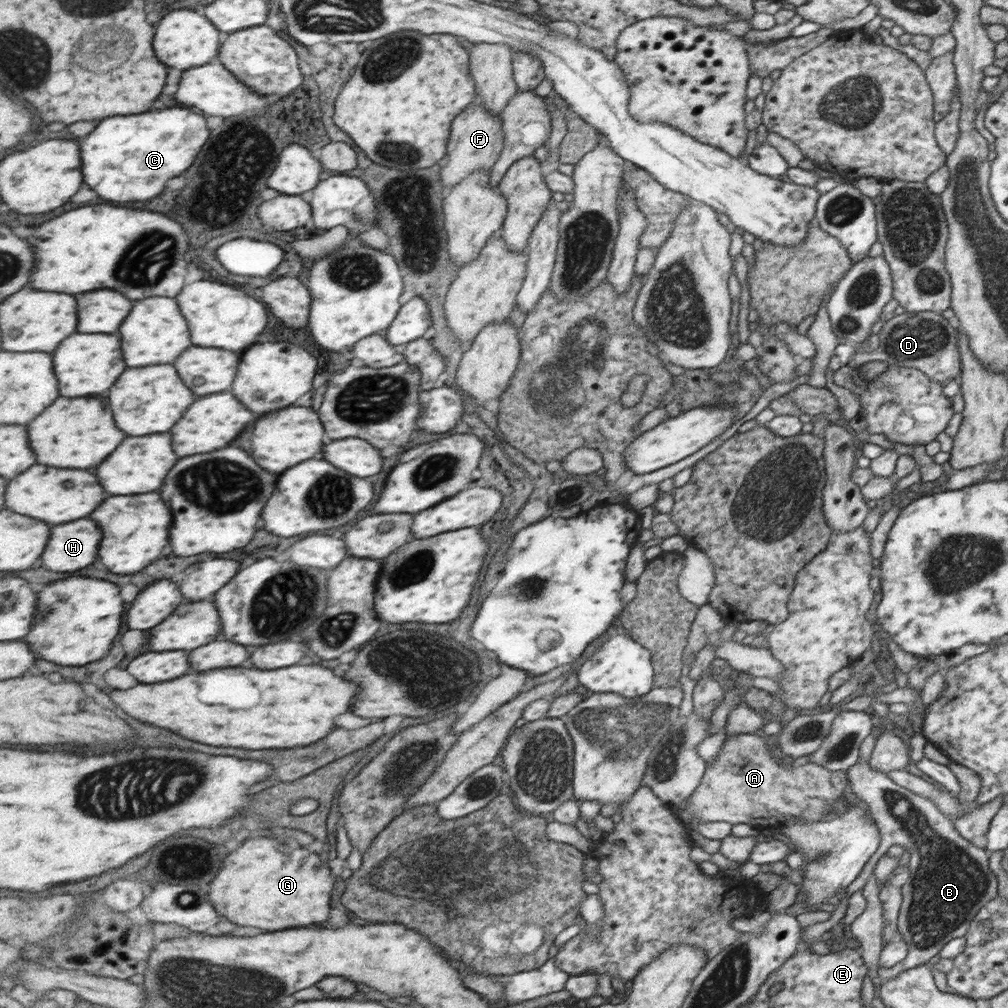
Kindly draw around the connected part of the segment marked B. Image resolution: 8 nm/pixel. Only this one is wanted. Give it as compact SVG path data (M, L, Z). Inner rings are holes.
M865 761L857 763L857 766L850 766L846 773L852 792L868 807L871 818L880 831L881 846L877 847L877 854L873 854L871 862L882 856L885 848L891 844L899 844L909 852L908 878L900 887L902 903L896 920L898 938L905 941L908 951L905 958L891 968L878 967L876 971L878 976L889 980L891 976L899 974L902 970L927 963L946 942L963 936L983 904L997 896L997 879L987 867L988 852L971 845L967 839L964 839L954 829L954 822L949 821L949 817L943 815L932 800L917 796L911 790L895 784L885 773L873 771Z

